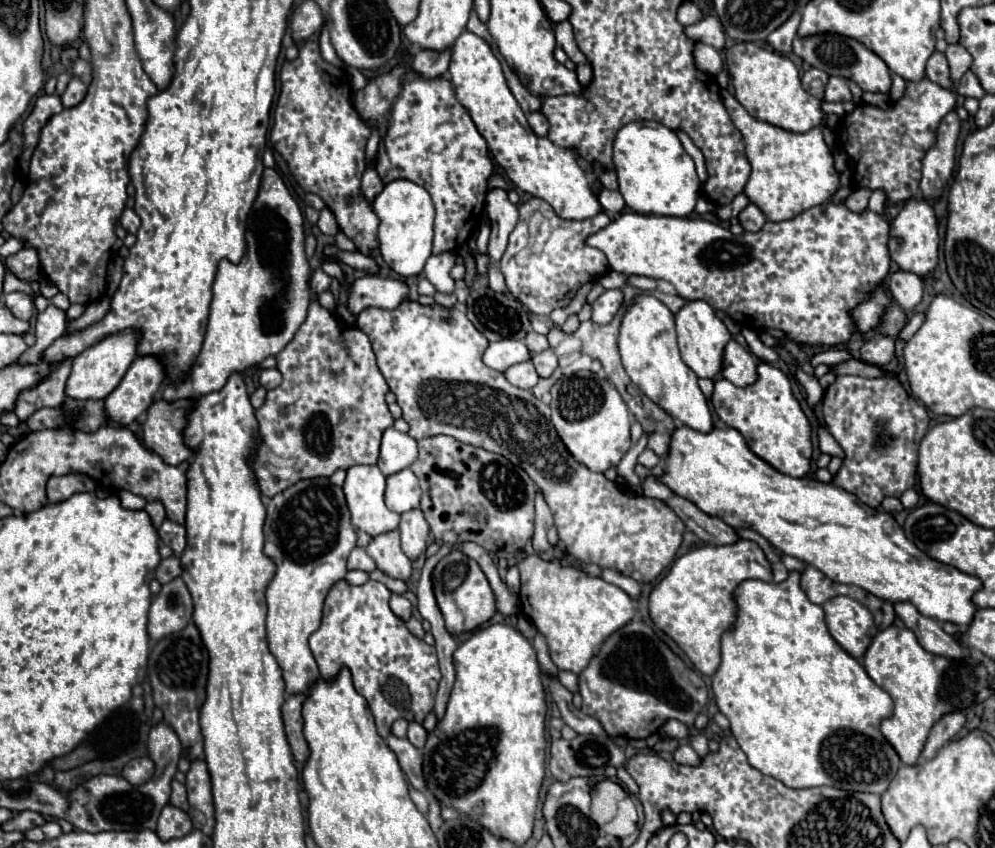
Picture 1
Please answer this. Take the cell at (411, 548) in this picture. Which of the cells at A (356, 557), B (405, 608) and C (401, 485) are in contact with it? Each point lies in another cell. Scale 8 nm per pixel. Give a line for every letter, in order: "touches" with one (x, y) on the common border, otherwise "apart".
A: apart
B: apart
C: touches (409, 510)

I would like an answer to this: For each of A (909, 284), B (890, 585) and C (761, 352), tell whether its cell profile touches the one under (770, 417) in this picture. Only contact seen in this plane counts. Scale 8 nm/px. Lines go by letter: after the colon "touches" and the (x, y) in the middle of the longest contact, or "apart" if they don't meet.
A: apart
B: touches (759, 456)
C: touches (766, 362)

